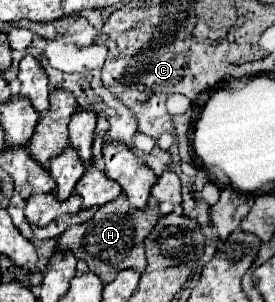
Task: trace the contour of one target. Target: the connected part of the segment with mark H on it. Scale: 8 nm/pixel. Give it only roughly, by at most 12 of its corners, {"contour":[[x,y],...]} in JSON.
{"contour":[[125,194],[57,238],[103,284],[145,270],[143,240],[159,220]]}

